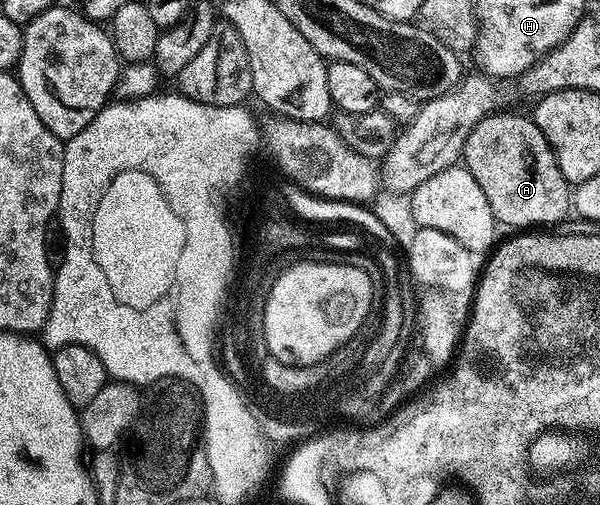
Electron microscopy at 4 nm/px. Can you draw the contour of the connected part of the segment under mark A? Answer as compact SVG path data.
M495 112L480 120L472 132L468 133L467 143L464 144L461 161L464 163L466 170L472 172L472 176L476 176L476 184L480 184L484 196L488 199L488 208L492 208L494 213L494 221L506 226L518 226L514 228L526 228L522 226L550 226L553 222L558 222L567 213L572 210L572 186L566 182L564 174L560 172L560 164L556 164L556 156L552 152L552 148L548 144L548 140L544 140L544 132L540 132L540 128L536 128L533 117L522 114L504 114L505 112Z

